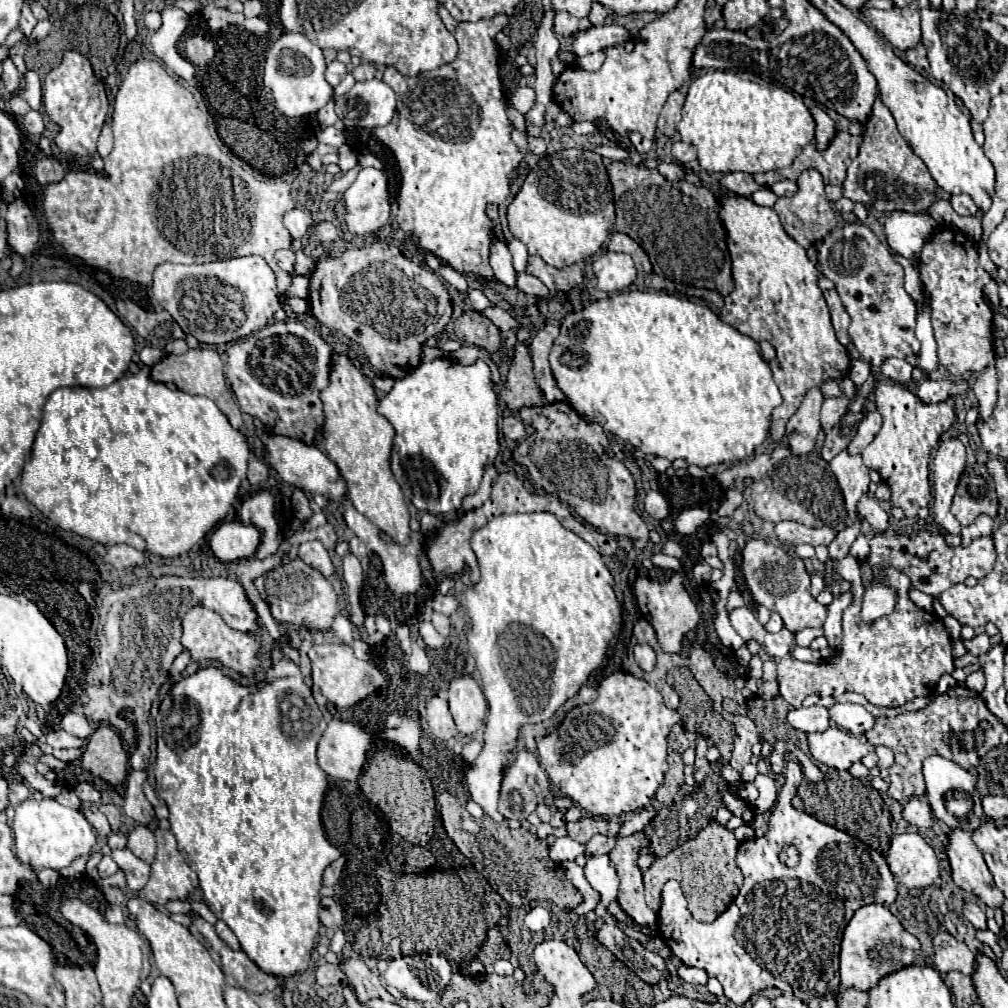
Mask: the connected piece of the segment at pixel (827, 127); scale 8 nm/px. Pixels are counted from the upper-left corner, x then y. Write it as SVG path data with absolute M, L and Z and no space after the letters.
M814 106L810 112L812 112L814 120L816 120L816 140L814 140L814 146L818 150L826 150L830 140L836 134L836 122L818 106Z

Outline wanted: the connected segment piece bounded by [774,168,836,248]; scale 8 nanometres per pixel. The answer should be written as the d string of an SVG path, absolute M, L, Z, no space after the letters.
M810 168L804 170L798 178L798 192L792 198L778 198L774 204L774 212L780 216L780 222L790 238L794 238L798 244L804 248L810 248L814 242L820 242L834 226L836 226L836 216L826 200L824 194L824 182L818 170Z

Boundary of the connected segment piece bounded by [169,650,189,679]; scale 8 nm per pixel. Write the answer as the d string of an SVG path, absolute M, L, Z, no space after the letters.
M183 650L174 660L170 671L169 676L171 679L174 677L179 676L186 668L187 664L189 662L189 652L186 650Z

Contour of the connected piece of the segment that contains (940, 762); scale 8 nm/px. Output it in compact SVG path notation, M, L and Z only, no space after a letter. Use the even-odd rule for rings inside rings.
M930 756L924 760L924 778L926 778L926 796L938 820L946 822L950 828L960 828L966 832L974 832L982 824L984 812L980 806L980 796L976 794L976 786L974 786L976 778L970 772L966 772L952 760L946 760L942 756ZM956 790L970 794L974 800L974 808L970 812L972 818L966 822L952 816L944 806L946 794Z

